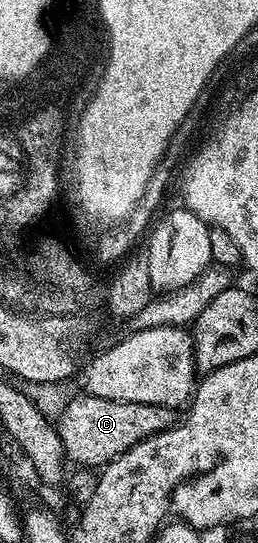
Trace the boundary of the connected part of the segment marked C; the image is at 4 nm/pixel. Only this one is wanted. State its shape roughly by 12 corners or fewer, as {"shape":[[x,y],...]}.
{"shape":[[69,399],[67,461],[105,466],[176,422],[172,408]]}

